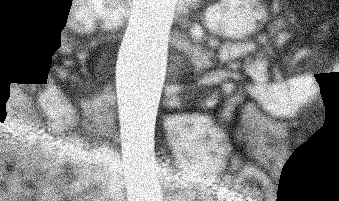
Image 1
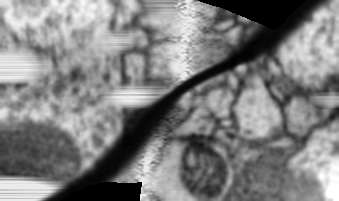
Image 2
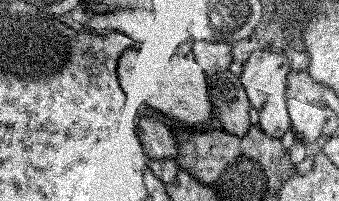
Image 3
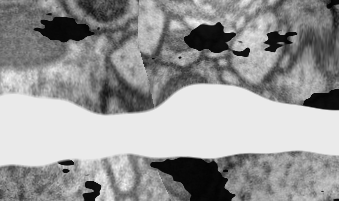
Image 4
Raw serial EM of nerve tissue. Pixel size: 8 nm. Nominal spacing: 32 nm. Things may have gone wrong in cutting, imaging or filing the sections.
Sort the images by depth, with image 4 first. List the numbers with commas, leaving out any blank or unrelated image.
4, 1, 2, 3

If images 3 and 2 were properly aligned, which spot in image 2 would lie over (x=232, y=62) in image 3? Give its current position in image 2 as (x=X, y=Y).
(x=222, y=125)

